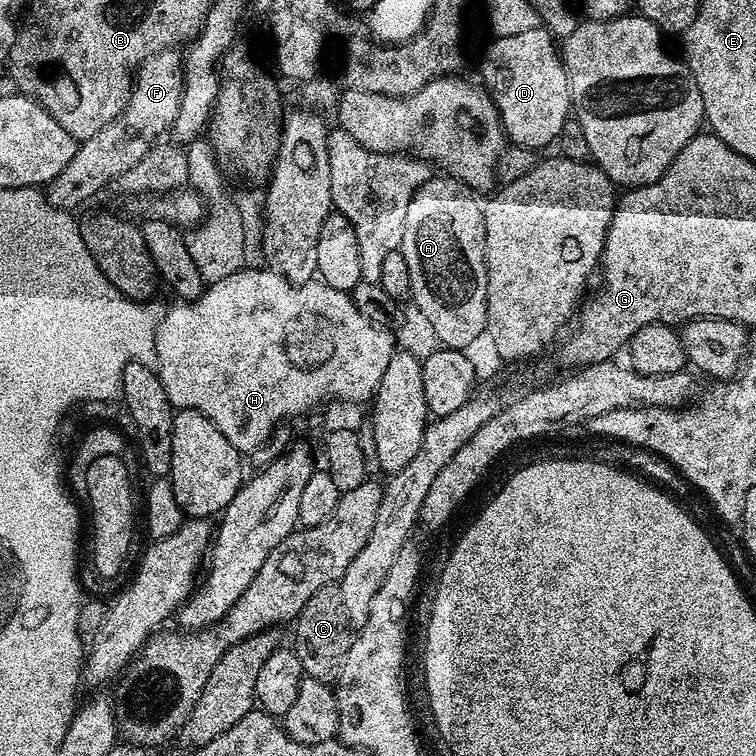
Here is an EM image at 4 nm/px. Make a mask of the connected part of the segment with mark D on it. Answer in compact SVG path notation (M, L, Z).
M541 26L522 34L498 36L491 42L480 72L484 75L483 87L496 103L504 135L511 143L541 150L559 137L572 107L568 75L557 45L552 45L554 37Z

